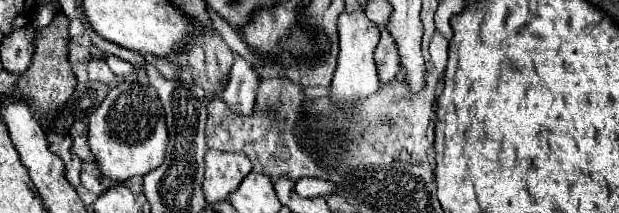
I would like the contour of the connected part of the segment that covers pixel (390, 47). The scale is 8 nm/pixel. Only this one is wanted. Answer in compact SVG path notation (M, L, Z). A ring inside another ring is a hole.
M381 29L381 41L375 51L375 63L377 63L377 73L381 83L389 83L397 77L399 73L399 51L397 45L387 29Z

